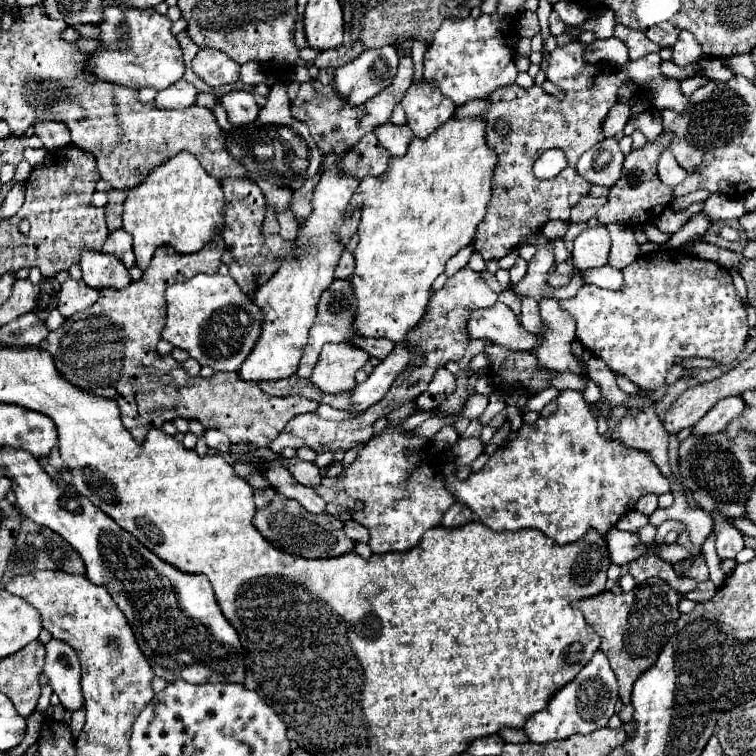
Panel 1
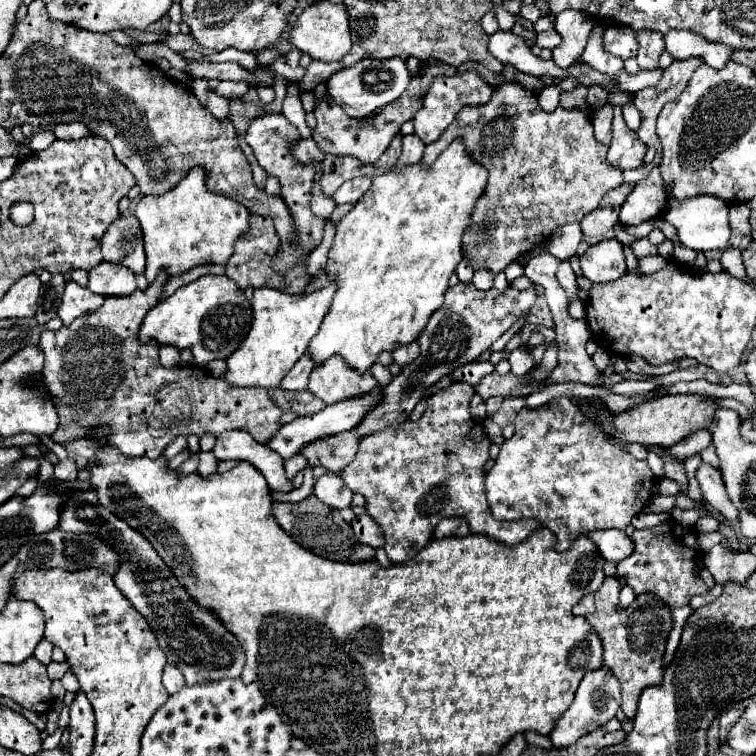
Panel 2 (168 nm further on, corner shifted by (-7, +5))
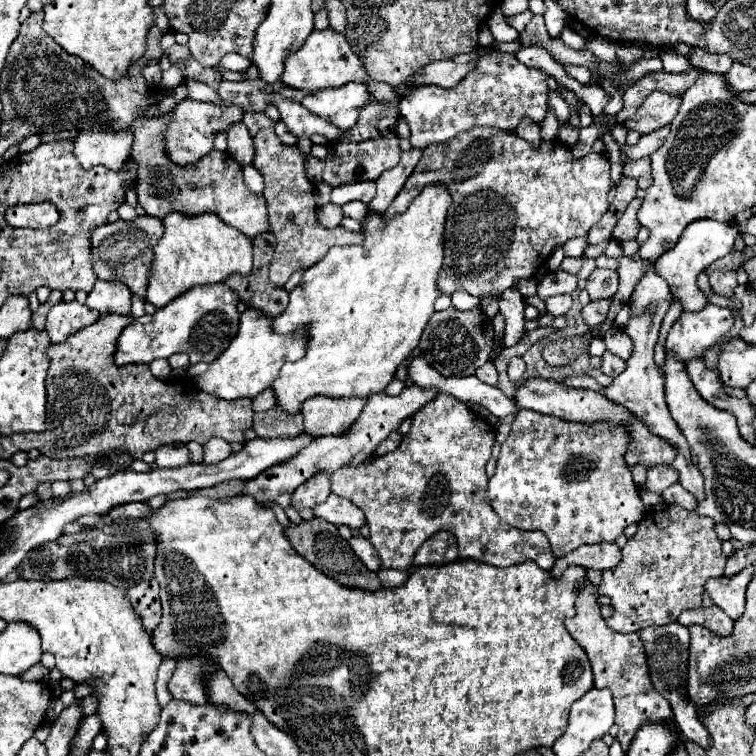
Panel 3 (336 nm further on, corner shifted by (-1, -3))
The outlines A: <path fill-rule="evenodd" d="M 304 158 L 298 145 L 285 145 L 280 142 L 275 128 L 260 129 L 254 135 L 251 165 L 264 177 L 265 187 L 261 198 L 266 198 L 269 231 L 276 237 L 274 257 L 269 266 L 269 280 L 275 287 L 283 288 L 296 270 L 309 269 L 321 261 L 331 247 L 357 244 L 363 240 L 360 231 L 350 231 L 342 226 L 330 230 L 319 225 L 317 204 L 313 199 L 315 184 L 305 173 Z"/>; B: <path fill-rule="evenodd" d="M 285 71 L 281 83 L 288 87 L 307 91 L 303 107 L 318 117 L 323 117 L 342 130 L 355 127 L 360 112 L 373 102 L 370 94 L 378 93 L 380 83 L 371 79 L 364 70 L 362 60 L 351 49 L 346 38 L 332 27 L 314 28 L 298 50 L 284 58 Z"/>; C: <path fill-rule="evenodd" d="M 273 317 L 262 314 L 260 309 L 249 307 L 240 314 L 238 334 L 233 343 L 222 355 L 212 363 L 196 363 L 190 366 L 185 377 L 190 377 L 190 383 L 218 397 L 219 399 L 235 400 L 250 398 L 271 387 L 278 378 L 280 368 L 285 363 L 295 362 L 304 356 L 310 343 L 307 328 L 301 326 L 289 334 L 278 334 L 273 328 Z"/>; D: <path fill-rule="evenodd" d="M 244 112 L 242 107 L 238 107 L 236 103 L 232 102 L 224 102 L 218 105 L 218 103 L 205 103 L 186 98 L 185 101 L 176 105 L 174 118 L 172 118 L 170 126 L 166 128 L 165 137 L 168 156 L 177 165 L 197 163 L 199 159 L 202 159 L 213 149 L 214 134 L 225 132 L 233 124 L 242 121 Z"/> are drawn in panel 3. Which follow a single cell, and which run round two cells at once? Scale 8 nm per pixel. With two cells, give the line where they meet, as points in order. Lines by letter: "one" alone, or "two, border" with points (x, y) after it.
A: one
B: two, border (369, 91), (362, 81), (351, 81), (339, 86), (308, 92)
C: one
D: one

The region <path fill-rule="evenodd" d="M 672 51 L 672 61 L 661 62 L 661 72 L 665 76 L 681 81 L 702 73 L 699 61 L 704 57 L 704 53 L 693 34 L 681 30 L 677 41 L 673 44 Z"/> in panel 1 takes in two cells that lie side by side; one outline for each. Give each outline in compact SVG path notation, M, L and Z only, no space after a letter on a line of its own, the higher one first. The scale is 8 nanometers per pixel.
M686 30L679 32L677 41L673 44L673 59L672 62L678 66L686 66L691 63L698 63L704 53L701 45L693 37L693 34Z
M672 61L661 62L661 72L665 76L670 76L671 78L677 78L677 80L687 80L693 76L700 75L702 73L702 68L700 63L691 63L686 66L675 65Z

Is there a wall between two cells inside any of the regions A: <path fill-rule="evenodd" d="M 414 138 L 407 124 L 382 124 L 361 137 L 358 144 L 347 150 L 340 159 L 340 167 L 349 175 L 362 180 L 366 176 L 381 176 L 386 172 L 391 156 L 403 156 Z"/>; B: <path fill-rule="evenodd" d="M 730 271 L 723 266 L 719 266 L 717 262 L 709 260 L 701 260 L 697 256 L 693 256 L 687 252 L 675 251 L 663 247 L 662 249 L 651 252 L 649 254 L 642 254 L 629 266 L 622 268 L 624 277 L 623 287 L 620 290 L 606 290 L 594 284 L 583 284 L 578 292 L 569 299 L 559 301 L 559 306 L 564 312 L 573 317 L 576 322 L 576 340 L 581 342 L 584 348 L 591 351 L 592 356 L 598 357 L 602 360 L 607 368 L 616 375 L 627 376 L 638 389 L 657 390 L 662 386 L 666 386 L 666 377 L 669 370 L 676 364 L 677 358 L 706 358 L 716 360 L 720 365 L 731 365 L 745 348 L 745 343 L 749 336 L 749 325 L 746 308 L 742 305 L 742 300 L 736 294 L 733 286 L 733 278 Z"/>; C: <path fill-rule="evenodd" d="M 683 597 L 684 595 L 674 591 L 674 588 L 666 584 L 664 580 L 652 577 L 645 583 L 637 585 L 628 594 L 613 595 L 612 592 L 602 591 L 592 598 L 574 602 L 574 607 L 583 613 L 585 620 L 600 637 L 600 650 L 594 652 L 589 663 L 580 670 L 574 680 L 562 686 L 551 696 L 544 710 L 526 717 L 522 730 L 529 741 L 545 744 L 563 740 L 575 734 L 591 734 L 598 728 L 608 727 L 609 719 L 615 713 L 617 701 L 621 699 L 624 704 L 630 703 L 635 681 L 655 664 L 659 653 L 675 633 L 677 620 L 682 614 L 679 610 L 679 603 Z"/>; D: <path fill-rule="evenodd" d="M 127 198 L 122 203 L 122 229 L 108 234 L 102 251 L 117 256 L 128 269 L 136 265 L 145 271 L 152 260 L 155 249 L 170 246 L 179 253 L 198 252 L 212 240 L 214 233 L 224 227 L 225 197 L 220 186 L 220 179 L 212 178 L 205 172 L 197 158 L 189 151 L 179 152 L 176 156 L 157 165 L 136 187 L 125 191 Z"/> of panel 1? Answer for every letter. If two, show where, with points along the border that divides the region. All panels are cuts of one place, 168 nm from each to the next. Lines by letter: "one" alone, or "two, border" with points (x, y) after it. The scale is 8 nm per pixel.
A: two, border (371, 133), (380, 144), (391, 155)
B: one
C: two, border (600, 650), (616, 676), (617, 691), (620, 698)
D: two, border (121, 229), (124, 229), (132, 238), (132, 250), (136, 264)

